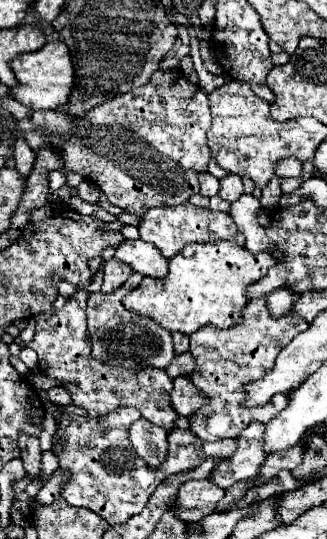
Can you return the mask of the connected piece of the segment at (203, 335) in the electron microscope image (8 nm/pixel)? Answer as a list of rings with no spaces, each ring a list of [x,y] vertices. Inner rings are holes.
[[[258,296],[256,300],[250,300],[250,304],[244,310],[244,318],[240,324],[218,330],[212,328],[212,324],[206,324],[204,328],[196,330],[190,336],[190,352],[196,360],[196,370],[192,376],[192,382],[206,396],[210,402],[206,402],[196,414],[190,416],[190,430],[208,442],[222,440],[222,438],[238,438],[244,426],[250,422],[268,422],[274,414],[286,408],[288,394],[274,396],[272,402],[268,402],[262,408],[244,408],[244,384],[260,380],[264,372],[268,372],[274,366],[276,354],[292,340],[292,334],[300,334],[308,328],[306,320],[300,320],[294,312],[288,312],[284,316],[272,316],[268,312],[266,296]]]

